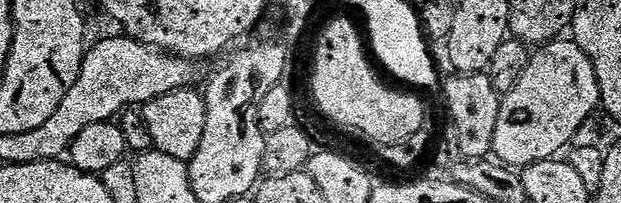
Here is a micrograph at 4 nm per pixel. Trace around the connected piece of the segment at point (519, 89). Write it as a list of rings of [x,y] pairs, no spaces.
[[[558,39],[540,46],[530,56],[527,71],[523,71],[519,83],[515,83],[510,93],[502,96],[499,123],[495,123],[492,156],[500,164],[510,167],[528,167],[540,161],[552,161],[560,154],[557,153],[560,149],[568,150],[572,146],[573,136],[583,123],[598,112],[600,103],[599,79],[583,47],[579,47],[572,39]]]

